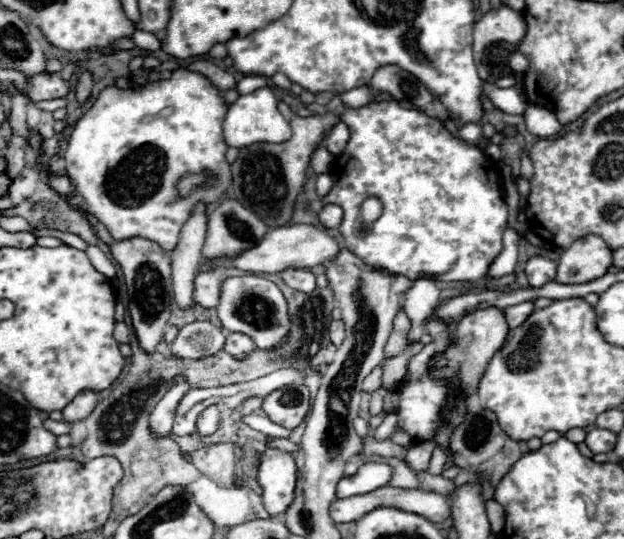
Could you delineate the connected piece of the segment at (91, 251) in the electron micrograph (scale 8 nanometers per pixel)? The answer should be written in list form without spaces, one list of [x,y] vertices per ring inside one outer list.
[[[89,246],[87,248],[87,256],[89,256],[89,260],[91,260],[91,264],[99,270],[99,272],[103,272],[107,278],[115,278],[115,266],[113,266],[113,262],[111,260],[107,260],[107,256],[97,248],[97,246]]]

